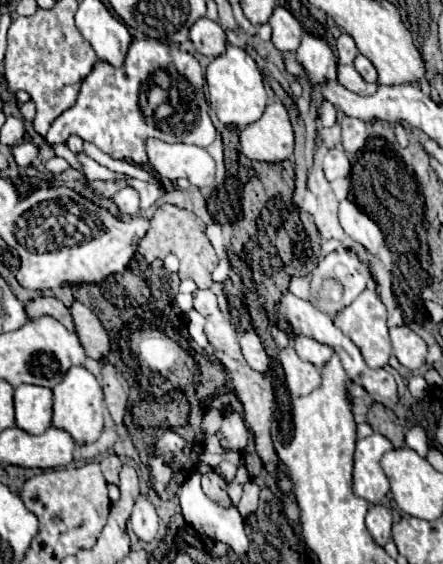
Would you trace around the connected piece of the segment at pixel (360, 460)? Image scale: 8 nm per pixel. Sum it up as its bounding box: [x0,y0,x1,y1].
[353,433,393,503]

